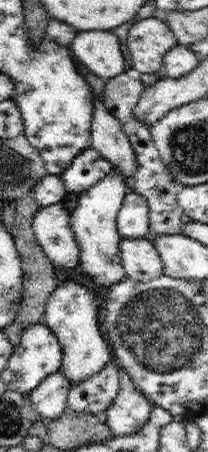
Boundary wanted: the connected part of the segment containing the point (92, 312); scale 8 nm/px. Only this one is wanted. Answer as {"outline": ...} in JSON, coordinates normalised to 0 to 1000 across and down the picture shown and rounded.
{"outline":[[[346,615],[288,626],[231,666],[207,712],[250,730],[288,757],[303,796],[288,821],[327,836],[341,852],[365,852],[413,836],[452,834],[534,796],[538,781],[471,721],[471,684],[495,648],[399,617]]]}

